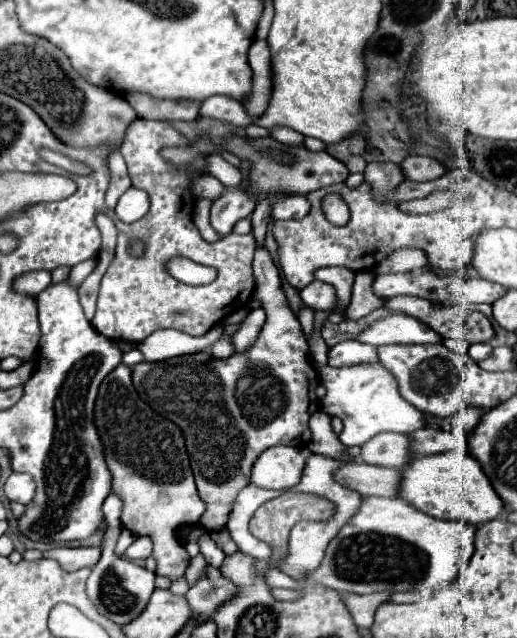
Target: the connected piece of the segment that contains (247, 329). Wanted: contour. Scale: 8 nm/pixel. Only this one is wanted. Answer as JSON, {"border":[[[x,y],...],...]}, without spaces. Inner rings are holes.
{"border":[[[254,309],[250,311],[250,315],[244,319],[244,323],[238,327],[238,331],[232,335],[232,345],[234,345],[234,353],[244,353],[246,349],[252,347],[252,343],[256,341],[262,325],[266,321],[266,313],[264,309]]]}

